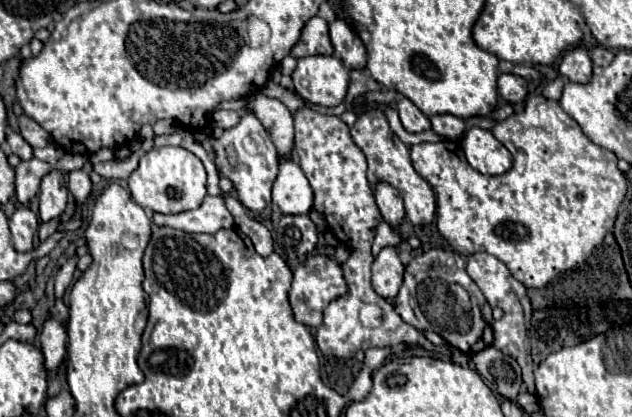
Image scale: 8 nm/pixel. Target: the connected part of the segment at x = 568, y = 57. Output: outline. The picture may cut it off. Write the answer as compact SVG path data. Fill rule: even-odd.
M570 49L560 63L560 73L574 83L588 83L592 79L592 61L586 49Z

